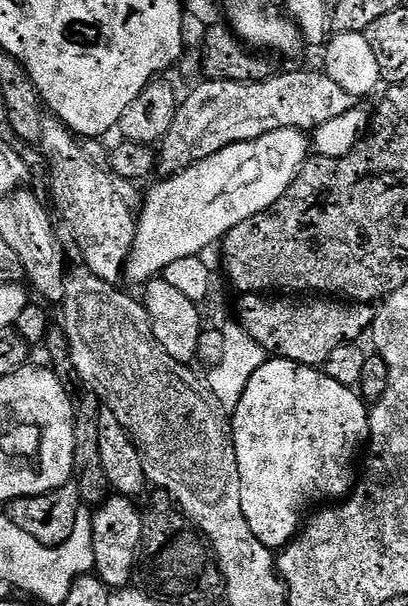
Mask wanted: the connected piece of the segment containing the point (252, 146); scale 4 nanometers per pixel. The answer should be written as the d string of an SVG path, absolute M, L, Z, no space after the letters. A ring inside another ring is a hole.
M297 129L271 131L259 138L227 146L157 182L159 184L150 189L136 220L136 235L124 267L123 275L126 281L128 279L138 287L144 286L148 281L160 276L169 264L179 259L200 256L204 252L203 249L222 242L238 223L271 207L295 181L308 156L305 137L306 134Z

